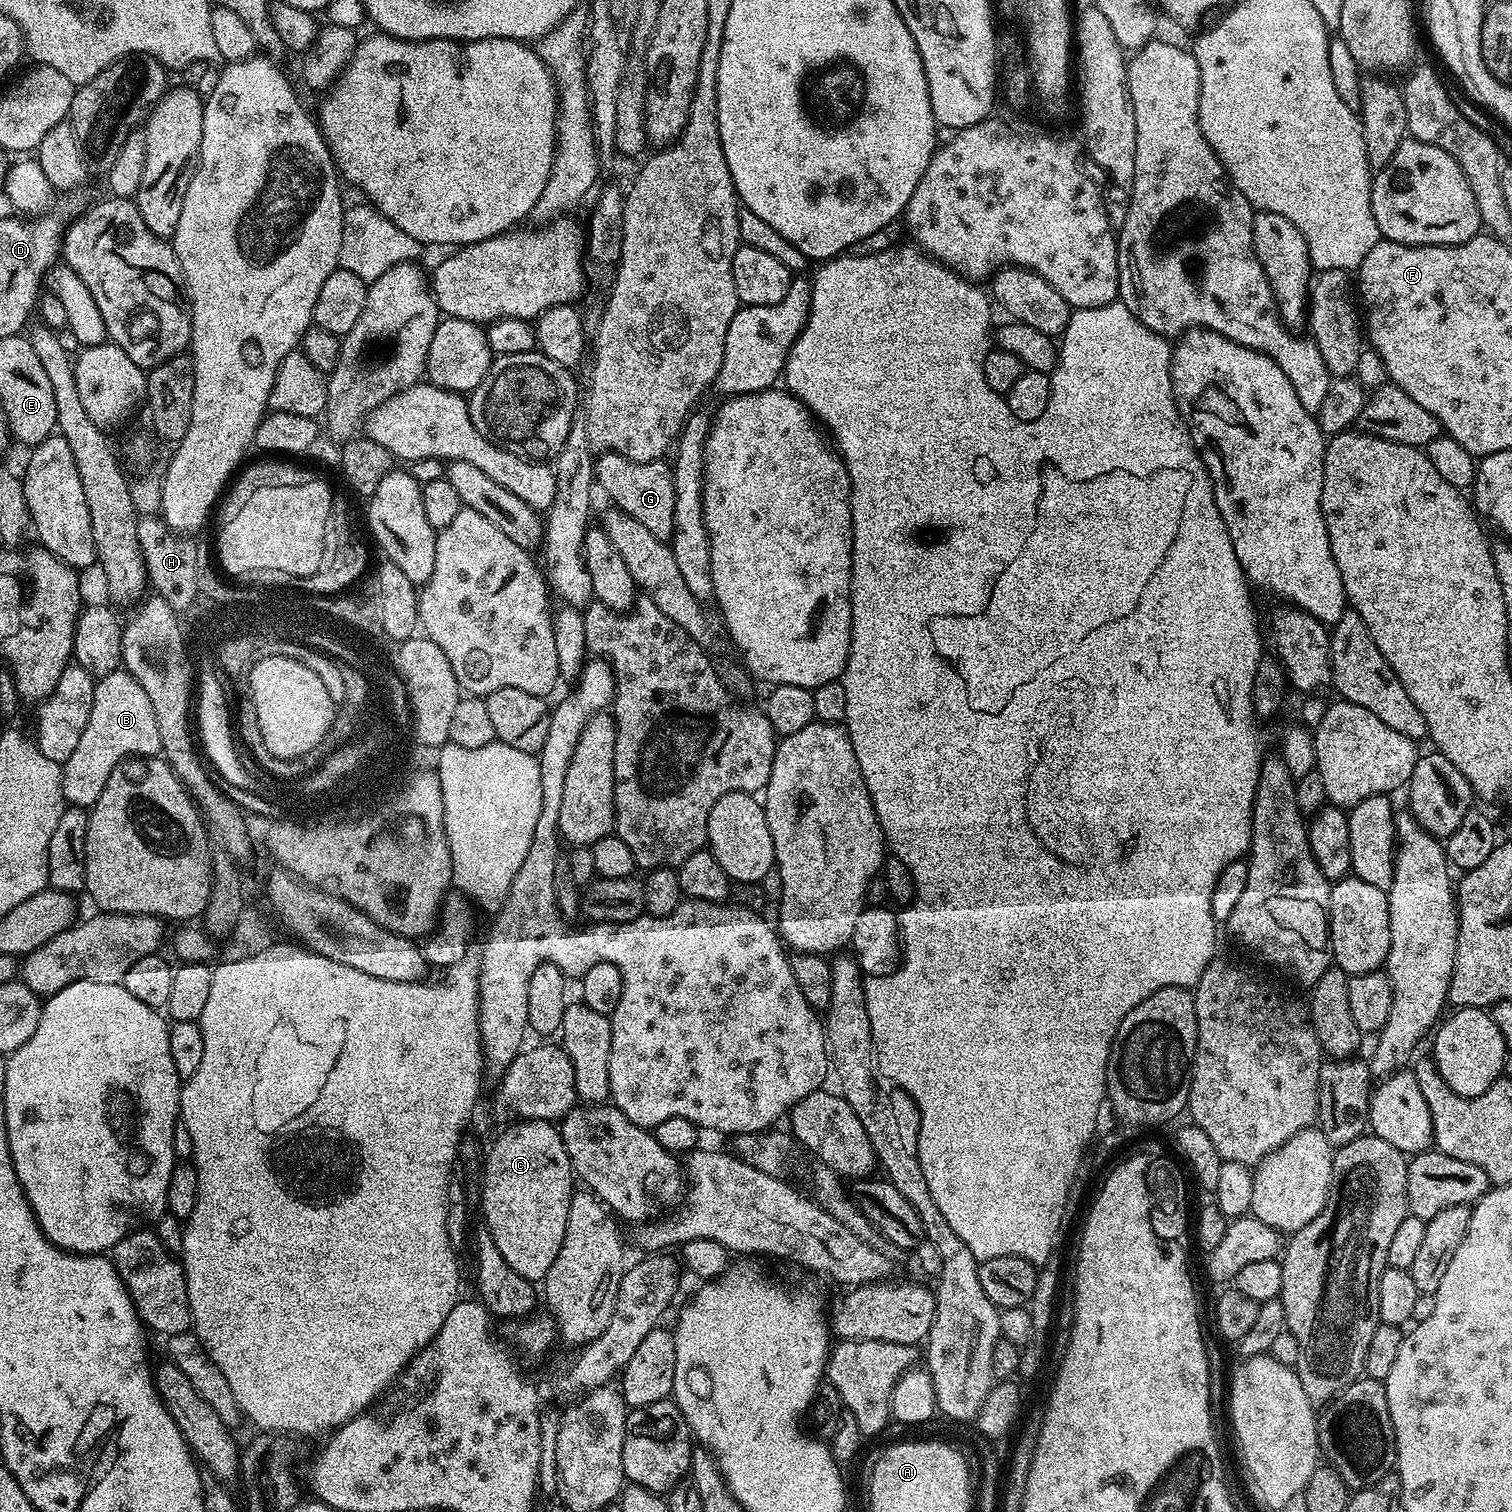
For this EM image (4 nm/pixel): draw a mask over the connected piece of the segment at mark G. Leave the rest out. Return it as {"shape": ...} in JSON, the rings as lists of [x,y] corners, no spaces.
{"shape":[[[605,452],[595,457],[595,483],[613,500],[615,507],[634,522],[642,522],[654,538],[667,541],[674,526],[674,478],[672,468],[664,462],[639,464],[617,452]]]}

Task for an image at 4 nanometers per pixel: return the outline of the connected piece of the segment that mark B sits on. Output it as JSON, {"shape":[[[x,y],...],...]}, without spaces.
{"shape":[[[117,670],[99,677],[94,690],[94,702],[90,706],[90,718],[86,722],[86,730],[82,730],[82,739],[78,741],[74,754],[62,765],[60,777],[65,801],[71,807],[91,809],[98,802],[102,790],[106,790],[106,778],[122,761],[129,758],[156,758],[160,756],[160,739],[158,738],[158,722],[154,718],[154,706],[150,706],[150,697],[146,690],[129,672]]]}

